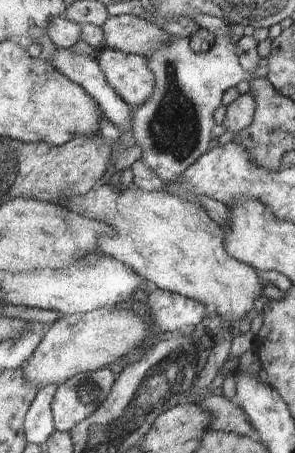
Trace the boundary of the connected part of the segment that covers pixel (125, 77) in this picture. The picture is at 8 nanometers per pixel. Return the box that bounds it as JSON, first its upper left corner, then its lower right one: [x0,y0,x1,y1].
[96,48,155,108]

